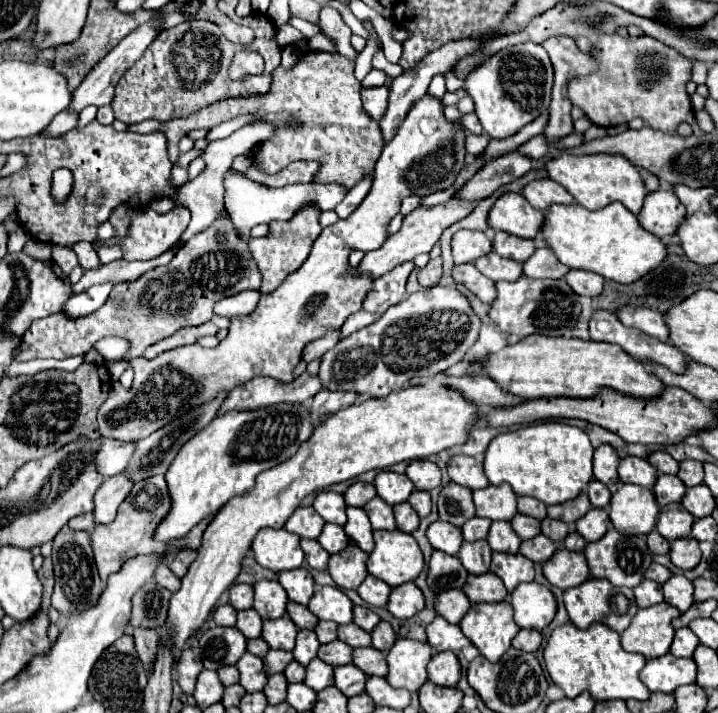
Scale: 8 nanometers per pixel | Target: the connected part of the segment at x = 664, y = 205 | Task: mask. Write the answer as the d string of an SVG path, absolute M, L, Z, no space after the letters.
M662 188L646 196L644 208L638 214L638 220L648 232L662 238L662 236L674 234L684 222L684 216L686 216L686 210L682 202L676 198L676 194L668 188Z

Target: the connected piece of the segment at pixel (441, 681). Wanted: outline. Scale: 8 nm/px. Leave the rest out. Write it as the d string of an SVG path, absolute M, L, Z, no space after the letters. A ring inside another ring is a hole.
M438 652L428 662L430 680L438 686L456 686L460 680L460 662L454 652Z

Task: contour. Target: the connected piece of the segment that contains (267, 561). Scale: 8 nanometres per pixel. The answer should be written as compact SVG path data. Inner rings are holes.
M262 528L252 540L252 552L256 562L272 572L300 568L304 562L304 554L300 550L300 536L284 528Z

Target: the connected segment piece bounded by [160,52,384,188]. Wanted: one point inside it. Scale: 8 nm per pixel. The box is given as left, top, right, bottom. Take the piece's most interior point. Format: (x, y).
(316, 106)

